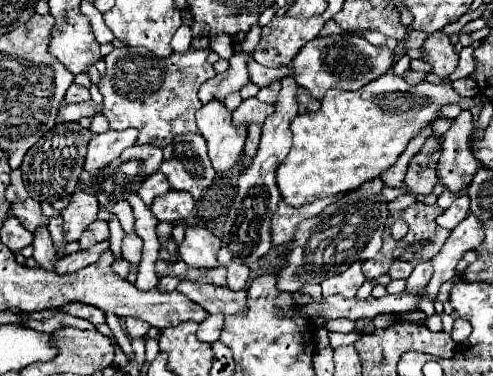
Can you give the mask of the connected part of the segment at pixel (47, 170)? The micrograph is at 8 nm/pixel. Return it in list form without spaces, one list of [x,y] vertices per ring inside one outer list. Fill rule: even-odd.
[[[62,122],[56,124],[50,132],[46,132],[46,136],[42,136],[42,140],[38,140],[38,144],[34,144],[26,152],[24,162],[20,166],[24,186],[30,192],[30,198],[34,198],[36,202],[52,204],[60,198],[70,196],[70,192],[74,192],[78,186],[78,178],[86,158],[86,146],[92,140],[92,136],[94,132],[82,128],[78,122]]]

